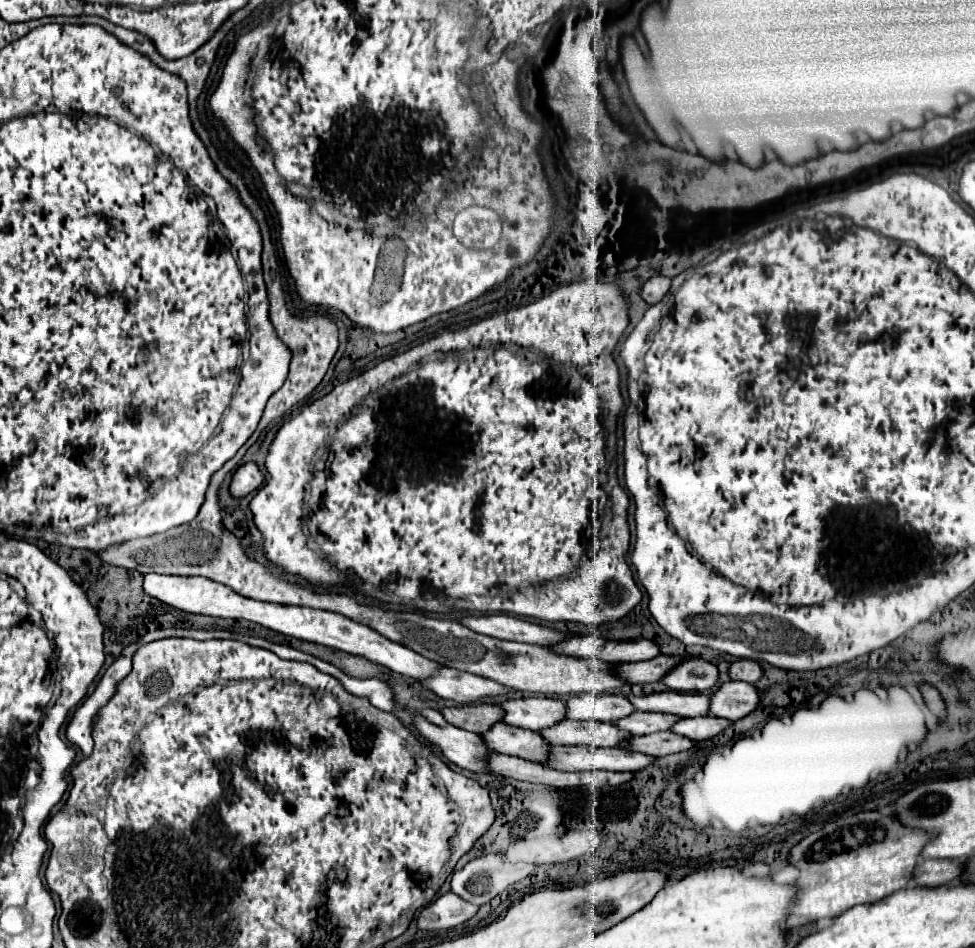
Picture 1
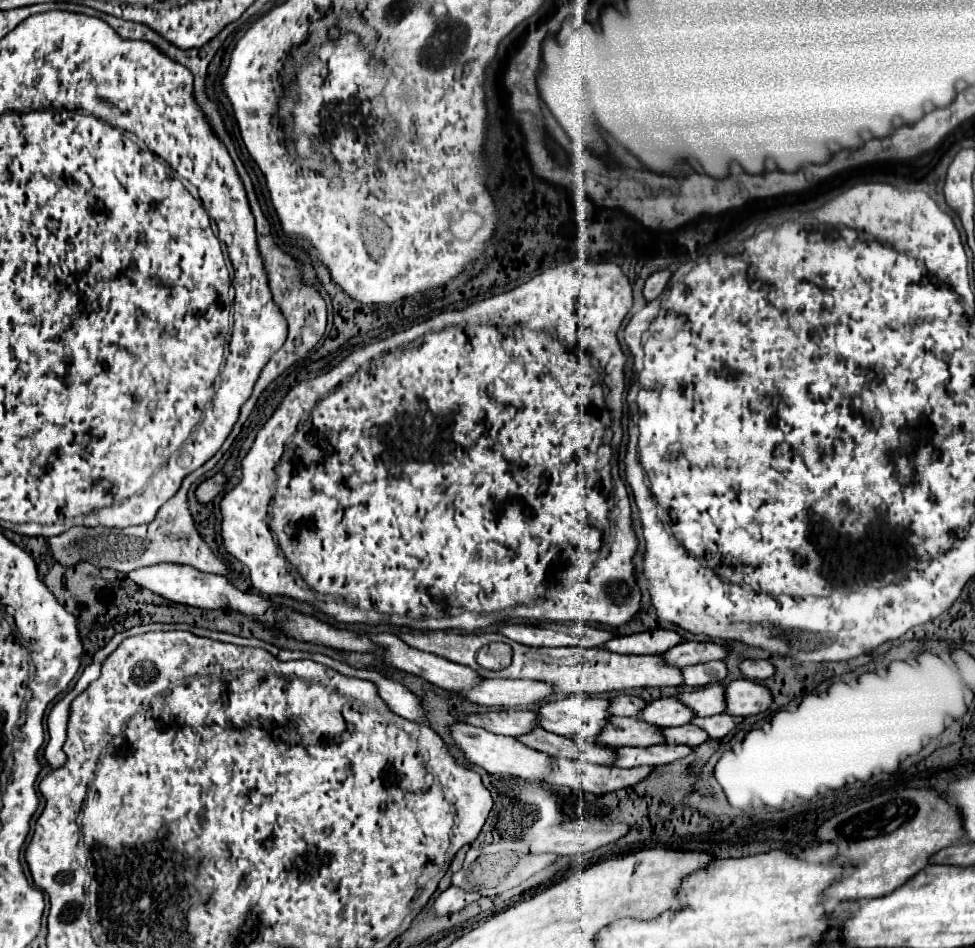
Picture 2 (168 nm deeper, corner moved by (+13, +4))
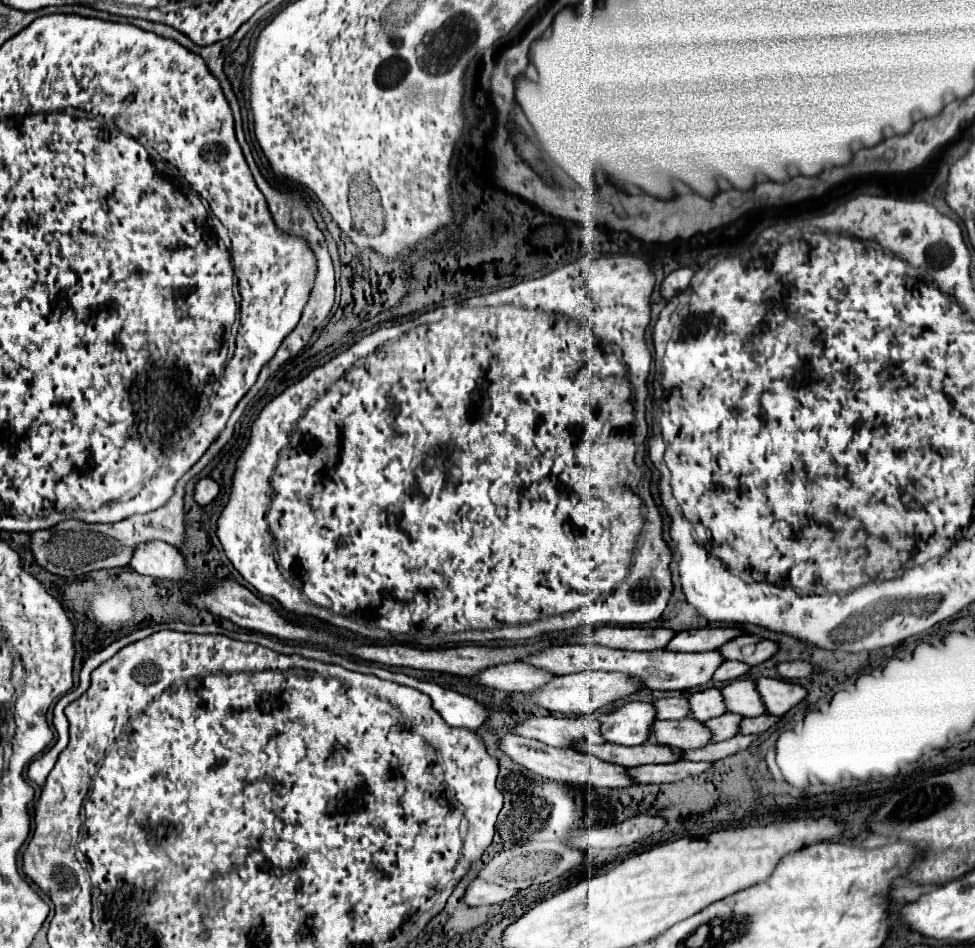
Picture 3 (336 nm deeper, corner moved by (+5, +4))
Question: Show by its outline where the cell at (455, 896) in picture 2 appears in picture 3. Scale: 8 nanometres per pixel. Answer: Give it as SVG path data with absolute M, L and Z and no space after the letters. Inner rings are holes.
M476 878L476 880L468 886L468 890L466 890L466 894L464 894L464 902L466 902L468 906L500 904L500 902L512 898L514 894L516 894L514 890L504 890L504 888L496 886L496 884L488 884L488 882Z

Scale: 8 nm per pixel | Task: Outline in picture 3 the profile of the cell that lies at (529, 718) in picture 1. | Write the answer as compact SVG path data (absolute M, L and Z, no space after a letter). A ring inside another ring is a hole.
M626 702L610 712L598 716L600 734L606 742L624 746L638 746L648 740L654 720L654 708L646 702Z

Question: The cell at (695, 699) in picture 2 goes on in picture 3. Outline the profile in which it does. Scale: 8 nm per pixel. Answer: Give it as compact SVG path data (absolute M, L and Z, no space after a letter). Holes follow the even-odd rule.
M732 680L720 688L726 712L740 716L760 716L764 714L764 704L760 704L760 694L752 680Z

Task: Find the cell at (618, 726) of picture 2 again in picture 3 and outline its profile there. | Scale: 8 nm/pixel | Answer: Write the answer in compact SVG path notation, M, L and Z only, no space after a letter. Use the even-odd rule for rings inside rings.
M682 718L682 720L654 720L652 722L652 744L664 744L670 748L702 748L702 744L710 742L708 730L704 724L692 718Z

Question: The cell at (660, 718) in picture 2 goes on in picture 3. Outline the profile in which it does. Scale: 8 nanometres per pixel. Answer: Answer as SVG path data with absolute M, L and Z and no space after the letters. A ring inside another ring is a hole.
M708 688L702 692L694 692L688 696L688 718L694 718L698 722L708 722L710 718L716 718L726 712L720 690L718 688Z

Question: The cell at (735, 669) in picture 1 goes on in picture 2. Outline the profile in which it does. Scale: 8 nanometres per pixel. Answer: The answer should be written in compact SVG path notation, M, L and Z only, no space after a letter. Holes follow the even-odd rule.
M744 660L740 664L740 670L750 680L766 680L776 672L768 660Z

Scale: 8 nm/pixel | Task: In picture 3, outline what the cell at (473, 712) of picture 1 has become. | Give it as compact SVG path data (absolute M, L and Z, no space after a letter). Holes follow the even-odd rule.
M532 716L512 728L512 734L534 738L556 748L570 748L572 742L588 738L590 744L602 744L600 724L590 716Z

